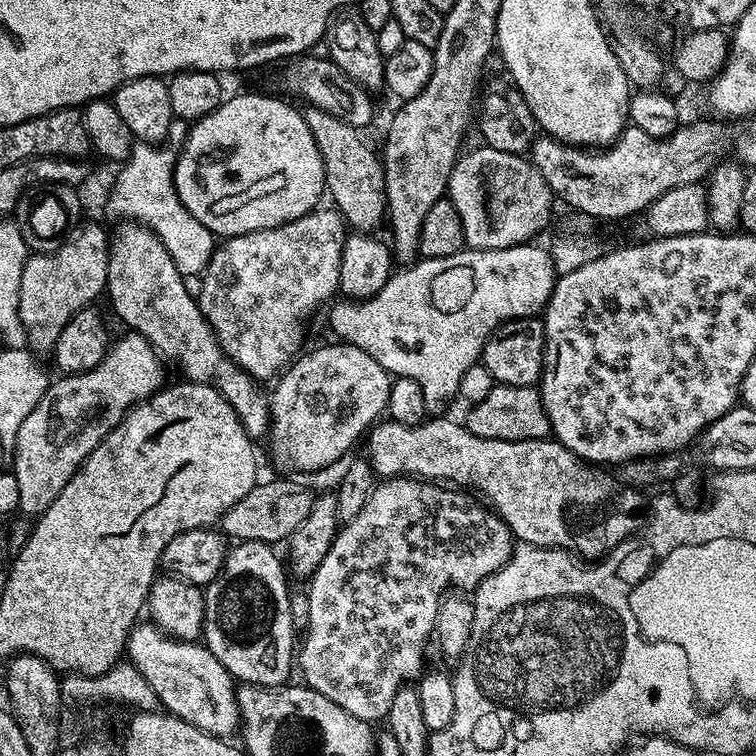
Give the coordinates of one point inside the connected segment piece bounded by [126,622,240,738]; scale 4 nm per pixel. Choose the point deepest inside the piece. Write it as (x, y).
(190, 683)

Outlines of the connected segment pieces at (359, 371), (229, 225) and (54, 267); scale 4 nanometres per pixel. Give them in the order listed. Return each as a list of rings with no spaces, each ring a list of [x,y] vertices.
[[[331,343],[313,352],[305,351],[293,360],[275,381],[276,389],[270,392],[272,456],[282,467],[293,468],[296,472],[320,472],[338,463],[359,440],[361,443],[362,437],[385,415],[388,407],[393,381],[390,373],[378,366],[366,350],[353,344]]]
[[[248,92],[245,96],[229,95],[224,103],[218,106],[218,110],[206,114],[206,118],[195,121],[189,127],[188,137],[185,138],[185,144],[179,151],[175,175],[177,192],[182,204],[194,214],[194,218],[198,218],[198,222],[208,227],[216,238],[241,236],[247,232],[270,230],[294,222],[313,211],[321,203],[320,195],[323,197],[326,192],[322,154],[314,142],[314,134],[310,134],[310,126],[304,121],[304,112],[296,109],[292,104],[287,104],[284,100],[279,100],[276,96],[259,96],[256,92]]]
[[[85,223],[52,252],[37,252],[25,262],[18,290],[18,314],[33,353],[51,354],[56,349],[58,334],[66,330],[66,322],[99,296],[101,299],[107,289],[110,236],[107,231],[104,233],[102,224]]]

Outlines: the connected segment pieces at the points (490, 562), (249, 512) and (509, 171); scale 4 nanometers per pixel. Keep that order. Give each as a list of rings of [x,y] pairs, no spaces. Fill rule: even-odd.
[[[393,476],[381,479],[373,487],[368,501],[362,506],[362,510],[359,510],[357,516],[337,531],[334,542],[330,546],[330,554],[326,554],[326,558],[322,558],[318,570],[307,581],[310,622],[306,635],[303,637],[305,640],[301,644],[299,641],[298,644],[298,672],[304,675],[302,677],[303,683],[309,688],[318,690],[318,694],[326,694],[326,698],[330,698],[330,702],[338,702],[338,706],[342,706],[342,710],[354,714],[354,718],[362,718],[369,722],[383,721],[388,715],[390,706],[394,703],[394,694],[398,694],[398,690],[409,682],[415,681],[425,667],[425,665],[423,666],[424,647],[427,646],[428,640],[430,644],[430,637],[436,627],[436,615],[440,609],[440,602],[451,589],[448,587],[453,584],[456,587],[453,589],[456,590],[479,589],[490,574],[494,574],[510,559],[513,547],[514,537],[504,519],[497,516],[491,507],[481,503],[475,495],[464,490],[457,490],[452,486],[441,486],[439,483],[411,476]]]
[[[268,480],[265,484],[264,481],[258,482],[250,490],[250,494],[246,494],[246,498],[234,502],[234,506],[226,510],[226,514],[218,521],[218,528],[225,537],[236,542],[257,540],[263,544],[275,545],[276,540],[287,541],[294,530],[302,526],[306,514],[310,514],[313,499],[313,493],[308,493],[296,480]]]
[[[487,146],[479,147],[473,152],[465,151],[456,161],[446,193],[454,210],[458,210],[458,218],[462,218],[465,245],[482,250],[498,250],[535,241],[536,235],[547,226],[548,219],[552,216],[552,204],[554,205],[554,197],[546,178],[542,178],[527,155],[494,150]]]

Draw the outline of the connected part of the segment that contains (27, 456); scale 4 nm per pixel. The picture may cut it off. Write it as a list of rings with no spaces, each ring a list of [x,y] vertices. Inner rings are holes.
[[[129,331],[127,335],[121,344],[113,343],[104,355],[104,360],[89,372],[73,372],[61,375],[61,380],[53,379],[34,410],[30,411],[22,423],[14,445],[14,471],[18,478],[21,513],[25,512],[31,518],[39,517],[41,512],[48,509],[50,502],[54,502],[54,498],[62,494],[66,482],[70,482],[72,475],[83,466],[84,459],[99,446],[102,438],[106,438],[106,434],[110,434],[110,430],[114,430],[114,426],[122,422],[124,415],[134,405],[149,400],[154,393],[165,387],[165,361],[152,349],[150,342],[146,342],[146,338],[134,331]]]

